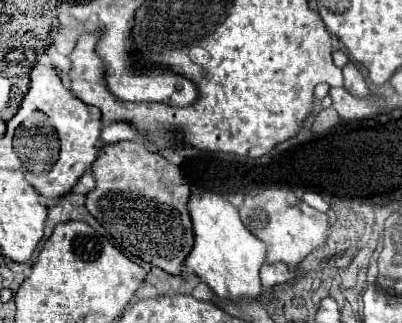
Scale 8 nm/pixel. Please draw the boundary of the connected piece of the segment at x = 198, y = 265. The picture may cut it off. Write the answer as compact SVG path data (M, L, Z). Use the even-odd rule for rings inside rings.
M203 192L199 198L191 196L189 210L195 230L195 246L185 264L195 270L201 282L205 282L223 300L259 300L259 296L263 294L259 268L265 264L267 248L243 226L243 222L239 220L239 210L217 192Z

